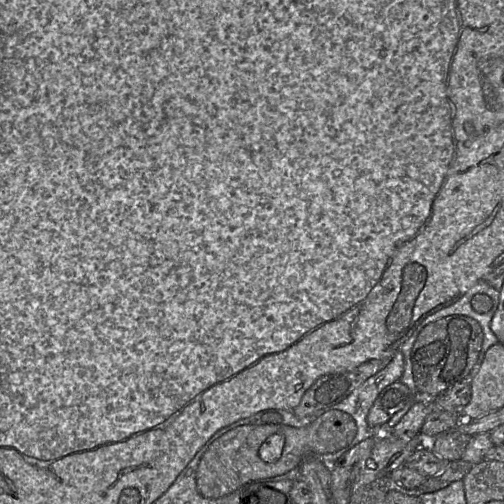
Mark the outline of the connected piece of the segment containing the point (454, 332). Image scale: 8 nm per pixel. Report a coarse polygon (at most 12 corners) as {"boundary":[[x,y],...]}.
{"boundary":[[453,314],[422,326],[411,349],[420,399],[470,374],[480,324]]}

